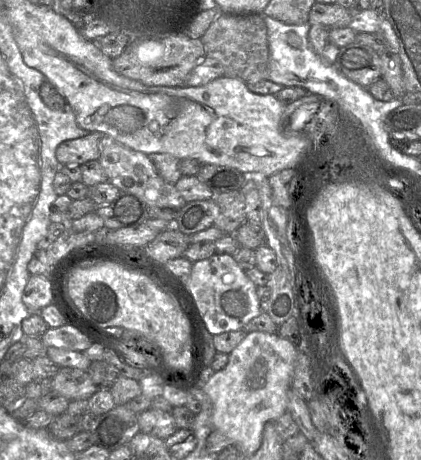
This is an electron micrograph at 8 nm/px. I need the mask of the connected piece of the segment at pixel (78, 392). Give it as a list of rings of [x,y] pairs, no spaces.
[[[60,368],[51,378],[51,390],[72,400],[88,400],[96,391],[87,371],[77,368]]]

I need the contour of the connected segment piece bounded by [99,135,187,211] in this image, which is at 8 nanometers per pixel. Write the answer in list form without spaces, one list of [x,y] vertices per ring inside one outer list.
[[[101,135],[99,162],[108,182],[123,192],[133,194],[148,207],[172,208],[178,211],[187,203],[176,186],[161,177],[147,154],[130,149],[108,135]]]

